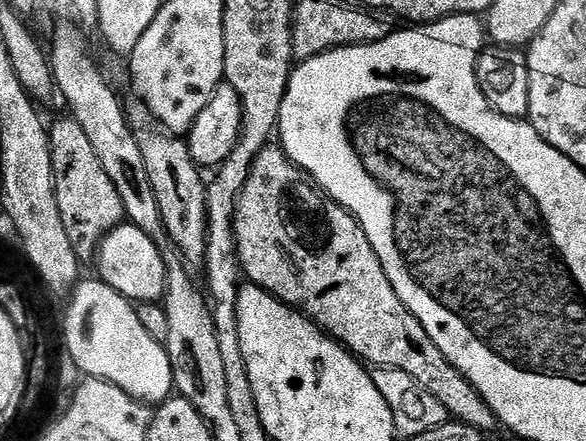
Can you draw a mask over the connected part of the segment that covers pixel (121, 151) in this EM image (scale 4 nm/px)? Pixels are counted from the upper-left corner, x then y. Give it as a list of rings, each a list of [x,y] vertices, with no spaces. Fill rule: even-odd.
[[[75,23],[57,25],[51,45],[49,41],[49,56],[58,96],[67,100],[66,112],[74,121],[81,123],[97,160],[101,167],[105,167],[113,187],[117,187],[126,220],[145,231],[145,235],[152,237],[161,247],[166,246],[167,232],[157,207],[157,195],[153,195],[153,183],[149,183],[149,171],[145,171],[145,159],[141,159],[141,147],[137,147],[128,112],[123,111],[110,83],[103,78],[98,63],[91,58],[91,49],[79,30],[82,28]]]

